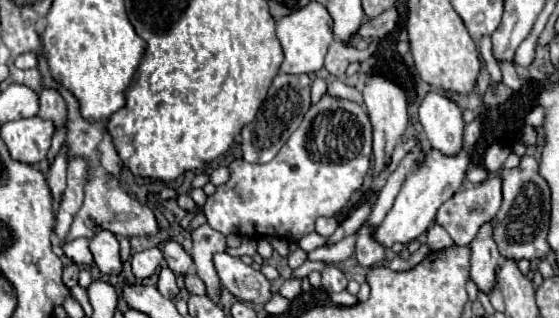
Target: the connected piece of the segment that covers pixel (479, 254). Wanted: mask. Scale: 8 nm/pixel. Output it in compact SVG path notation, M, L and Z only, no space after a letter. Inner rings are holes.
M484 223L470 243L472 247L472 269L470 279L482 293L490 293L496 287L496 269L502 263L502 257L492 239L492 223Z

